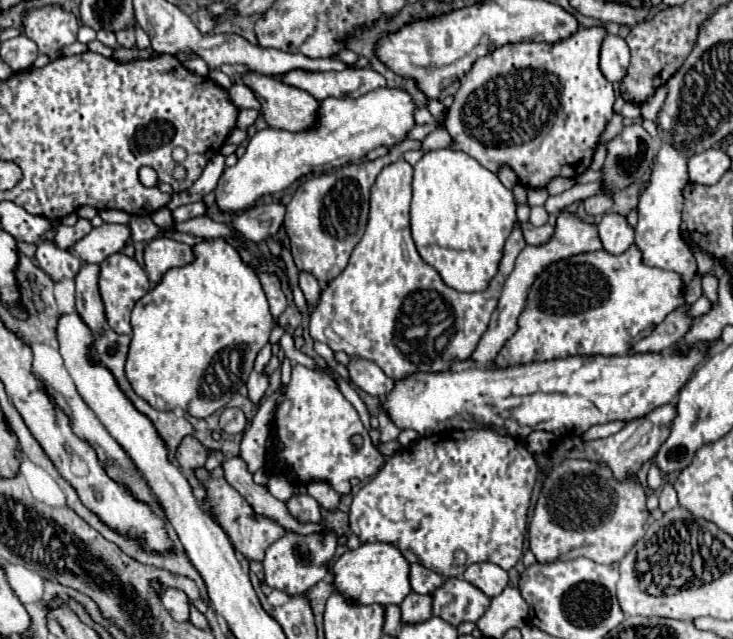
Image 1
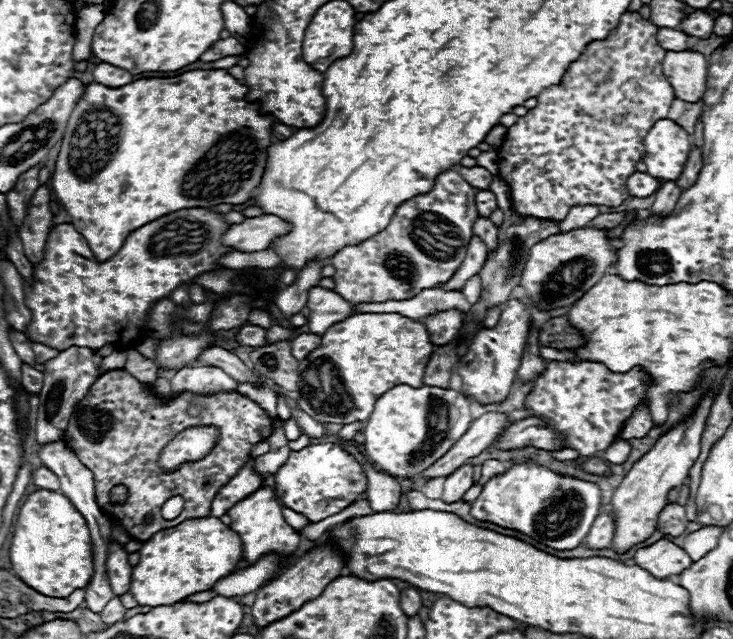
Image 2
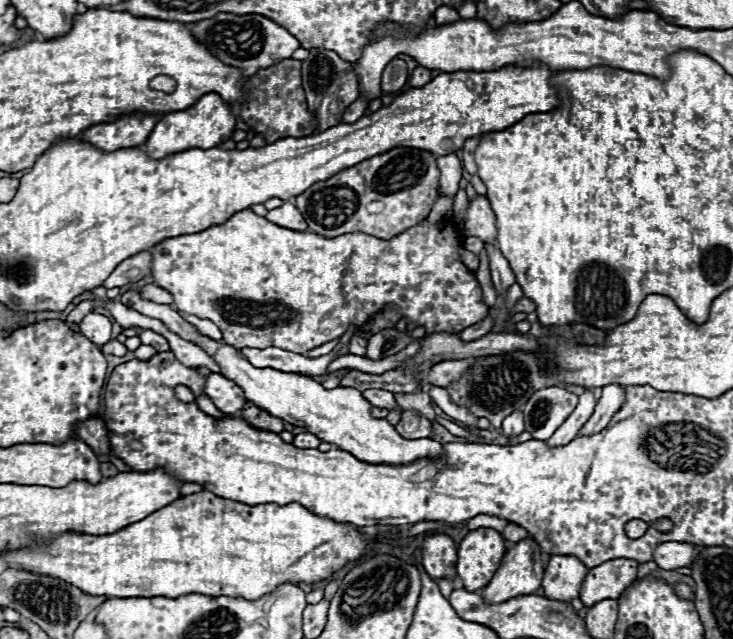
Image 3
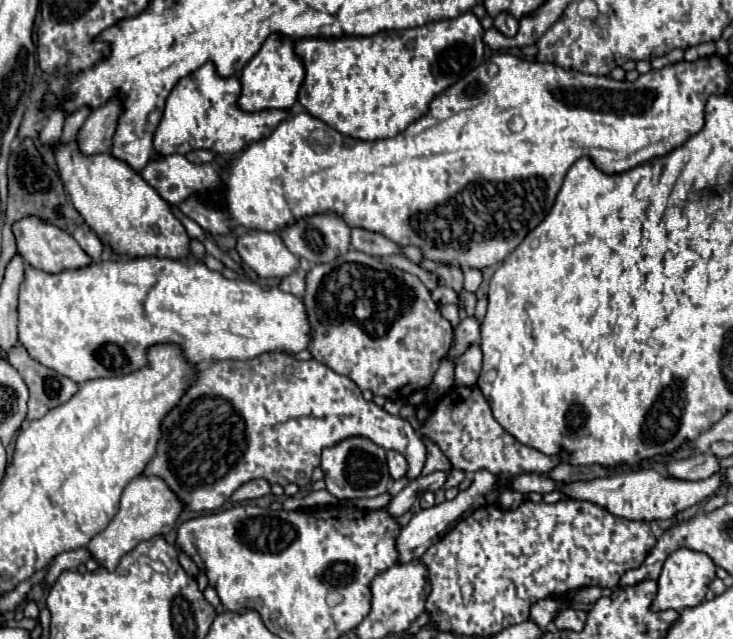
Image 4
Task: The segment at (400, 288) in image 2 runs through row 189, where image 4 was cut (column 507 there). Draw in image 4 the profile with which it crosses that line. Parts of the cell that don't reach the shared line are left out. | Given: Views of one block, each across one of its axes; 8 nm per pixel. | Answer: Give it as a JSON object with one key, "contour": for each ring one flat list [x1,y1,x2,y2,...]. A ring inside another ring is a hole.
{"contour":[[454,386,450,392,446,392,442,402,436,404,430,420,422,424,420,434,434,440,444,456,450,460,452,470,460,468,464,472,476,472,476,470,488,470,496,476,516,476,524,472,548,472,552,470,564,454,558,456,544,456,542,452,524,446,516,442,492,416,490,404,482,396,480,388,476,386]]}

